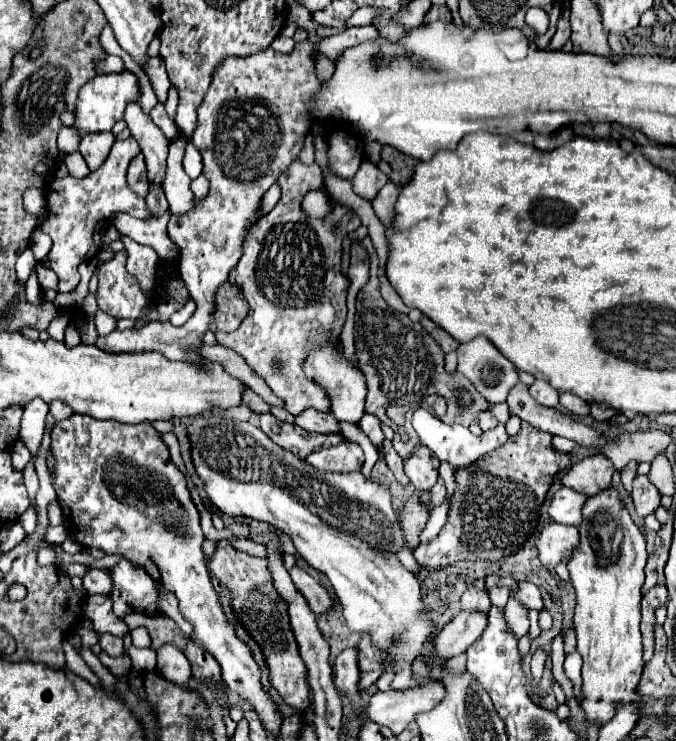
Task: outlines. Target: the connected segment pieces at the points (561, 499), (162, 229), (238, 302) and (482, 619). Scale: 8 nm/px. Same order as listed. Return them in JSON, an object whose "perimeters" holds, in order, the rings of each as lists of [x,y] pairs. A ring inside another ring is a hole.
{"perimeters":[[[[568,487],[558,489],[552,495],[552,503],[550,503],[550,509],[548,509],[550,521],[560,523],[560,525],[574,525],[574,527],[578,527],[578,523],[582,521],[580,511],[582,511],[584,499],[588,499],[588,497],[582,495],[582,493],[576,493],[576,491],[568,489]]],[[[167,210],[162,217],[158,219],[134,219],[130,215],[114,215],[110,223],[122,233],[132,237],[136,243],[152,247],[162,261],[176,261],[180,251],[168,237],[167,225],[171,217],[170,211]]],[[[230,281],[222,283],[216,291],[216,305],[214,305],[214,321],[222,331],[234,331],[248,315],[248,303],[242,291],[232,285]]],[[[460,611],[436,637],[436,653],[450,659],[464,653],[474,641],[480,639],[488,615],[482,611]]]]}

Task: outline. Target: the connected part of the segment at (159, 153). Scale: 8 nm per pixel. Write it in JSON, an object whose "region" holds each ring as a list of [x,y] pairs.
{"region":[[[128,103],[124,121],[146,157],[148,179],[154,183],[162,183],[166,175],[166,155],[170,145],[168,139],[164,139],[164,133],[152,123],[150,115],[146,115],[138,103]]]}

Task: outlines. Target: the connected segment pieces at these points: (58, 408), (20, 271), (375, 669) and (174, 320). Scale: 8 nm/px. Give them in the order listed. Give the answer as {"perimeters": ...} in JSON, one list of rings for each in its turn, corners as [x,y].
{"perimeters":[[[[56,401],[56,403],[50,403],[50,413],[54,415],[54,419],[56,419],[56,421],[62,421],[62,419],[68,419],[70,415],[74,415],[72,407],[68,407],[68,405],[60,403],[60,401]]],[[[28,247],[28,249],[18,257],[18,261],[16,261],[16,275],[18,275],[18,279],[20,279],[20,281],[26,281],[28,275],[30,275],[30,271],[32,271],[34,267],[36,267],[36,259],[34,259],[30,247]]],[[[366,637],[360,639],[356,651],[358,651],[358,667],[360,667],[360,689],[368,689],[384,673],[384,667],[380,663],[380,653]]],[[[188,299],[186,303],[184,303],[184,307],[182,309],[178,309],[176,313],[174,313],[169,321],[174,325],[174,326],[181,326],[194,315],[194,309],[196,309],[196,303],[192,301],[192,299]]]]}

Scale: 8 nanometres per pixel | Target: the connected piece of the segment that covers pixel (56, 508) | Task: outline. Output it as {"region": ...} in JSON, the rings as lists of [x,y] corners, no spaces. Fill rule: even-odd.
{"region":[[[52,502],[48,505],[48,519],[51,526],[63,525],[64,516],[58,502]]]}

